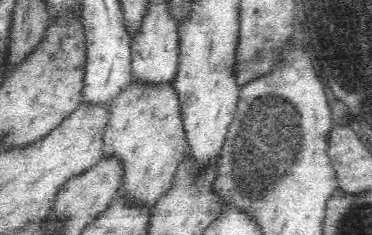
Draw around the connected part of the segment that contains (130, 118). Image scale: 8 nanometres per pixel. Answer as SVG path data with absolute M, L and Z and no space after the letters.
M129 83L129 86L119 93L109 104L107 124L103 128L103 156L105 159L117 157L123 165L123 178L119 186L118 196L129 201L129 205L141 205L151 210L155 203L171 188L177 167L187 153L187 137L181 125L179 99L173 89L173 84L141 85Z

